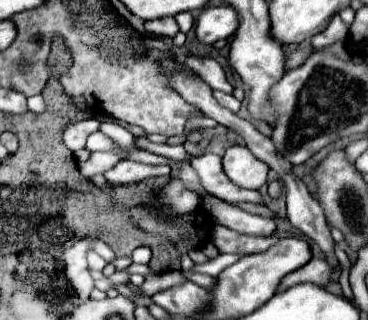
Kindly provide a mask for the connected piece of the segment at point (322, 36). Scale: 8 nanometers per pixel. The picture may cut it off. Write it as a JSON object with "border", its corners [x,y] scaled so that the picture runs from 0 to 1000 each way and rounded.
{"border":[[[908,50],[908,56],[897,63],[891,88],[875,94],[870,106],[859,106],[859,113],[848,119],[848,144],[853,144],[853,150],[897,144],[897,138],[918,131],[924,119],[940,119],[940,106],[946,106],[946,81],[924,63],[924,50]]]}

